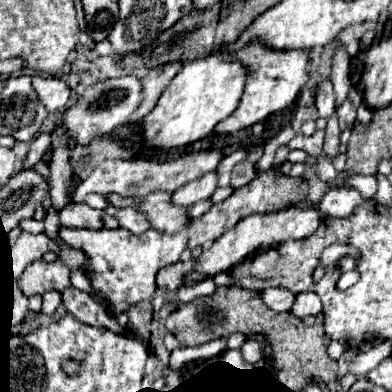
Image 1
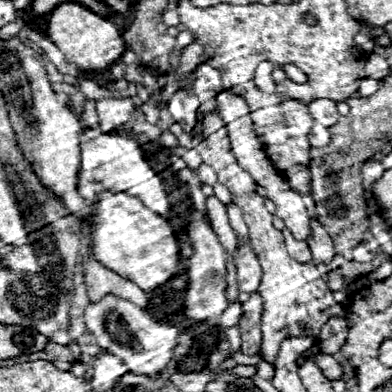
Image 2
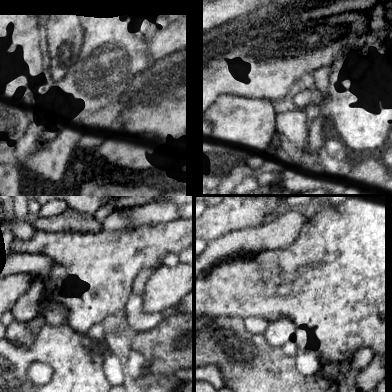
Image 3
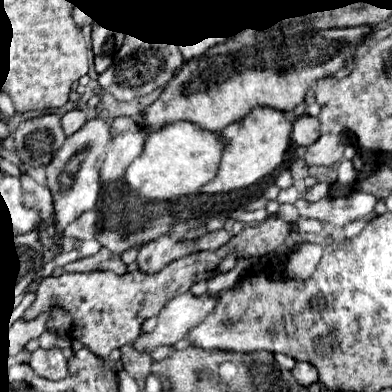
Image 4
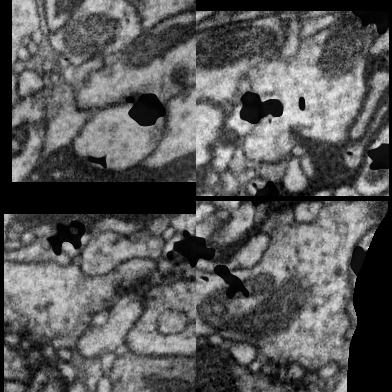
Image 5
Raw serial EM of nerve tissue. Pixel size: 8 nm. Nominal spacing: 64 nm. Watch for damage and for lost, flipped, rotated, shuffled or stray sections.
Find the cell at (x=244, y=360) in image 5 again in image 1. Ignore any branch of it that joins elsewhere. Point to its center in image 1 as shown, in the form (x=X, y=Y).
(x=308, y=304)

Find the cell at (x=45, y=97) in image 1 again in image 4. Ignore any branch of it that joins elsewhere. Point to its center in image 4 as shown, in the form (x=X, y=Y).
(x=72, y=121)

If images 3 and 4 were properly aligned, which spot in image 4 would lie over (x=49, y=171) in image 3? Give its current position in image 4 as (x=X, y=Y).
(x=85, y=194)

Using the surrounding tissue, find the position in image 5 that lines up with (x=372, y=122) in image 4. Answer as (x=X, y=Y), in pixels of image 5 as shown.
(x=317, y=114)

